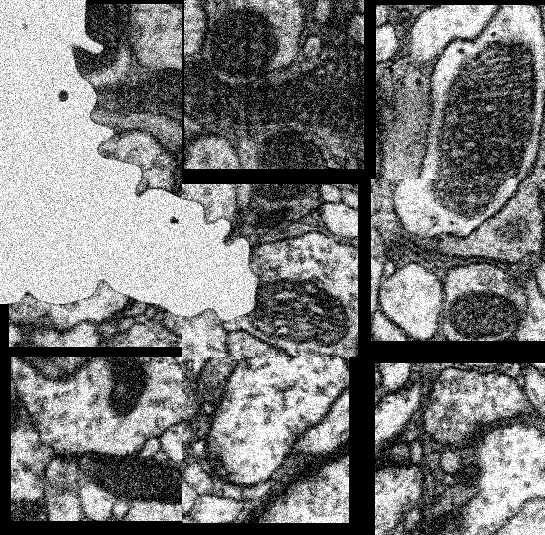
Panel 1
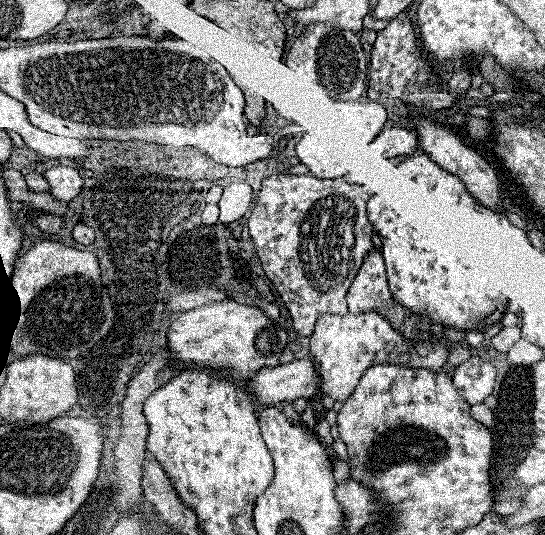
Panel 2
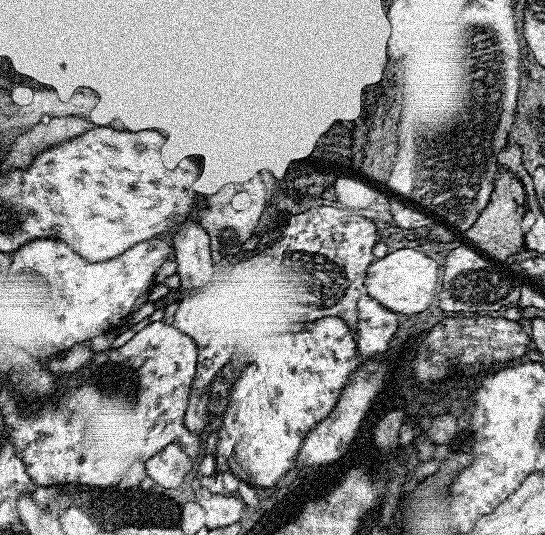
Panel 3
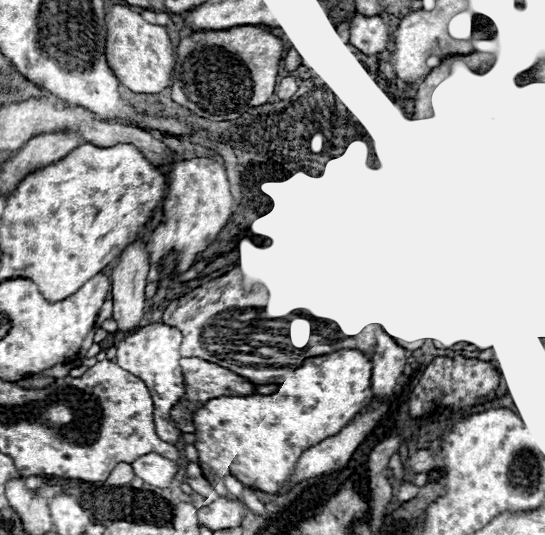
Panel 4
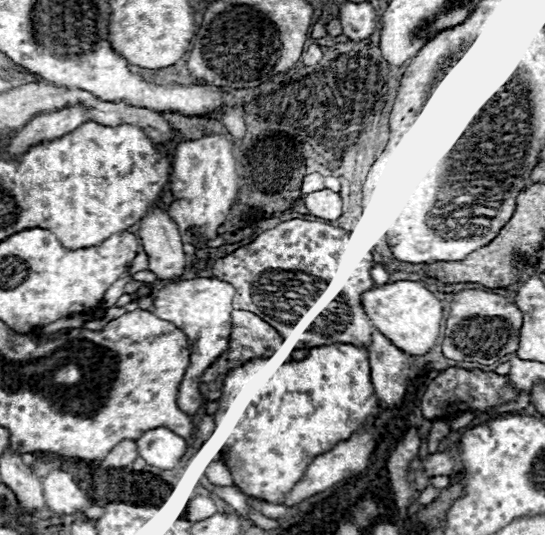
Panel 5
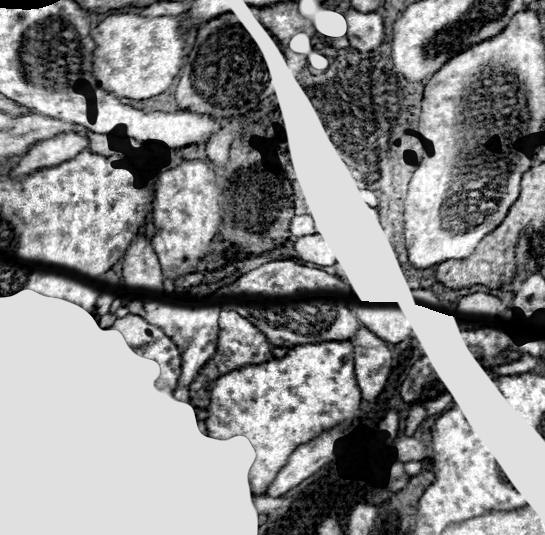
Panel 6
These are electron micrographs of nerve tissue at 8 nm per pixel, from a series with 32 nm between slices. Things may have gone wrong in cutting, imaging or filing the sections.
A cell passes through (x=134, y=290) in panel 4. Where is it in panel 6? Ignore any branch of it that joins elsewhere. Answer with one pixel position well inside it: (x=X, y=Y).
(x=142, y=273)

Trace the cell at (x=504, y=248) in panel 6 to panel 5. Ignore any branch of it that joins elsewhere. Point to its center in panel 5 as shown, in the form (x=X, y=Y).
(x=493, y=266)

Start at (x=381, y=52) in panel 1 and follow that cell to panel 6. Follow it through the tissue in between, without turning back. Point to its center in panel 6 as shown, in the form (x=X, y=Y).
(x=366, y=30)

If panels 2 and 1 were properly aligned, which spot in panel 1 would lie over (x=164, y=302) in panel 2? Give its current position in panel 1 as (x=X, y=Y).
(x=247, y=129)

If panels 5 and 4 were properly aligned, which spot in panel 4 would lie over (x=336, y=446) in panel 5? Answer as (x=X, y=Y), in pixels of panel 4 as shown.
(x=323, y=442)

